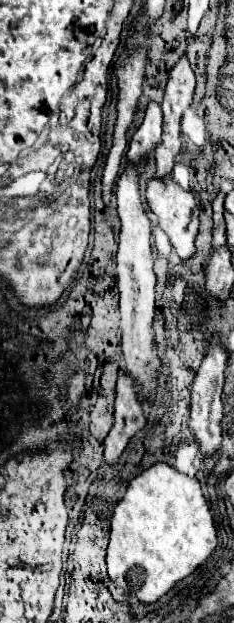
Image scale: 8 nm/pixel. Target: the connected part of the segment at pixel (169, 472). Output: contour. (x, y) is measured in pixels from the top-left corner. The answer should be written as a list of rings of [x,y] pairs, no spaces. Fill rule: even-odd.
[[[157,462],[129,482],[125,498],[115,506],[111,520],[111,542],[107,548],[107,574],[109,580],[123,592],[135,594],[143,604],[155,604],[179,580],[193,574],[209,558],[215,546],[217,530],[199,480],[177,472],[165,462]]]

